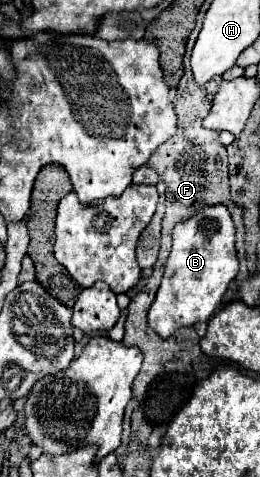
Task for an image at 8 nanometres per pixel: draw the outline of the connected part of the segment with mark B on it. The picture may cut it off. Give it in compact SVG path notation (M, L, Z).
M224 204L208 206L172 230L172 252L168 256L162 284L148 312L150 326L162 338L168 338L182 326L210 320L210 316L222 306L228 284L238 274L234 232L234 222Z

